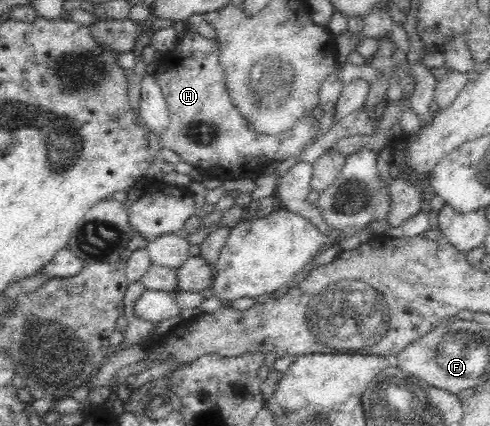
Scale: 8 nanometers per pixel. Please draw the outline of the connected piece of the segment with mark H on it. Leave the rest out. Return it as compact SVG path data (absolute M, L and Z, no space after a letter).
M188 27L184 31L174 48L165 53L159 53L156 64L151 68L151 75L160 87L171 118L168 131L161 137L161 147L163 150L168 148L176 151L182 160L197 167L204 177L223 180L250 177L255 180L269 162L299 156L308 145L312 144L312 141L316 141L315 138L322 129L322 120L325 115L320 101L318 106L310 109L311 111L306 116L302 116L303 119L291 129L277 135L257 133L250 128L230 98L230 90L226 86L226 74L220 62L219 43L215 38L203 37L194 27Z

